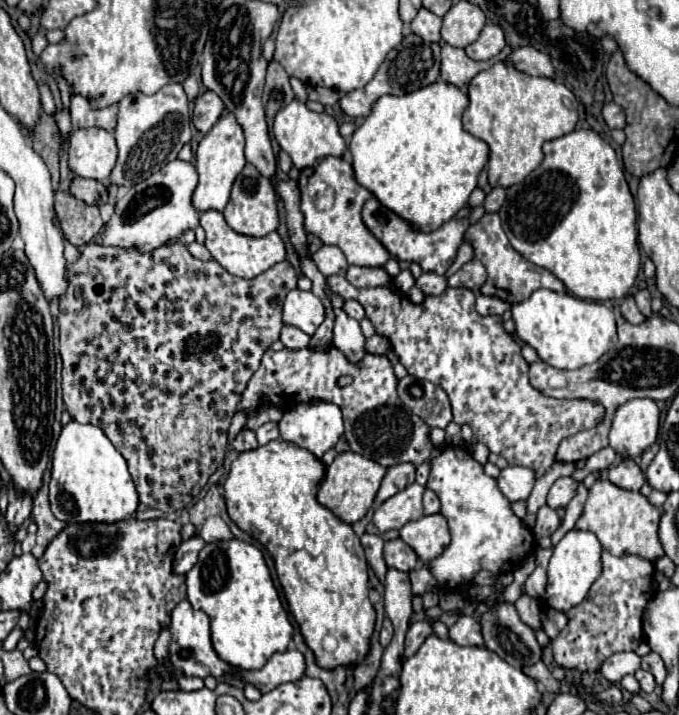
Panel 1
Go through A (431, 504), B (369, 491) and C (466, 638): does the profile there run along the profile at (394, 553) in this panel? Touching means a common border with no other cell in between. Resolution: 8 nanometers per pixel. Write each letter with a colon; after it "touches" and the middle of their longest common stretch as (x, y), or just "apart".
A: apart
B: apart
C: apart

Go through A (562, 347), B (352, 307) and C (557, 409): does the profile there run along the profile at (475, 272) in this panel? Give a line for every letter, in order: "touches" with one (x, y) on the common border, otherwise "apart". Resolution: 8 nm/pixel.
A: apart
B: apart
C: touches (462, 286)

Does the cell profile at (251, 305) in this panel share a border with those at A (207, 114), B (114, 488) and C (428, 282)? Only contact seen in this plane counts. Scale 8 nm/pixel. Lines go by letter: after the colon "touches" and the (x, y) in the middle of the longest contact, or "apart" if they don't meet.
A: apart
B: touches (116, 450)
C: apart

